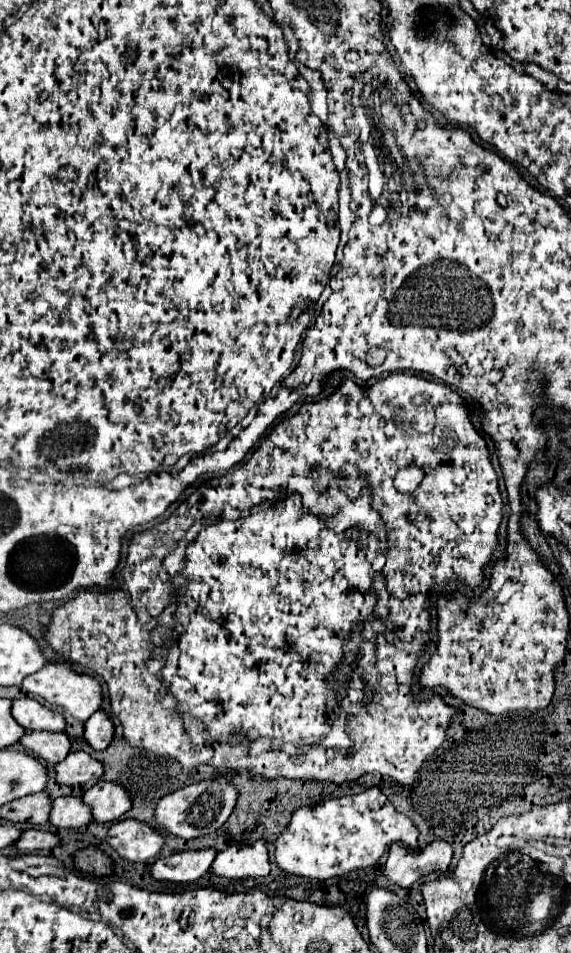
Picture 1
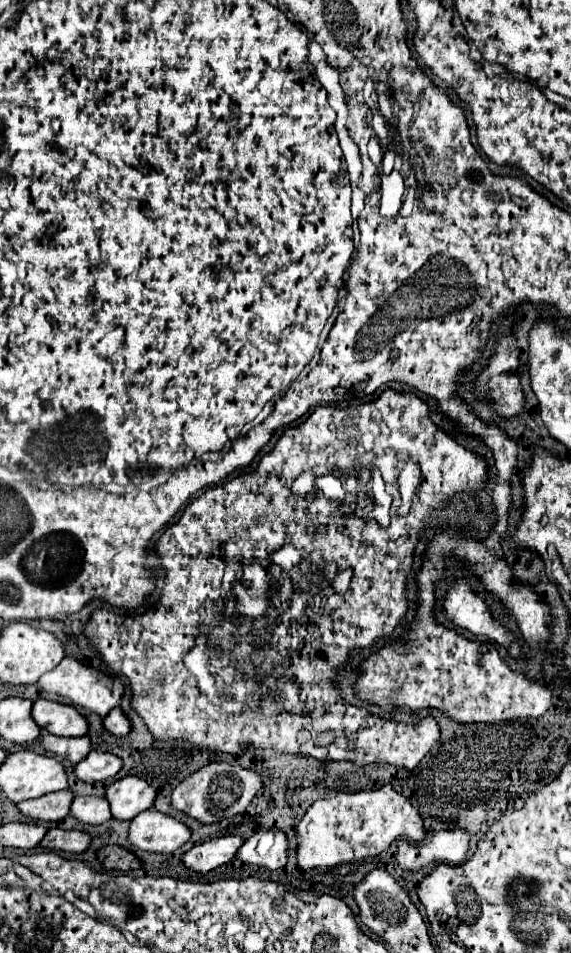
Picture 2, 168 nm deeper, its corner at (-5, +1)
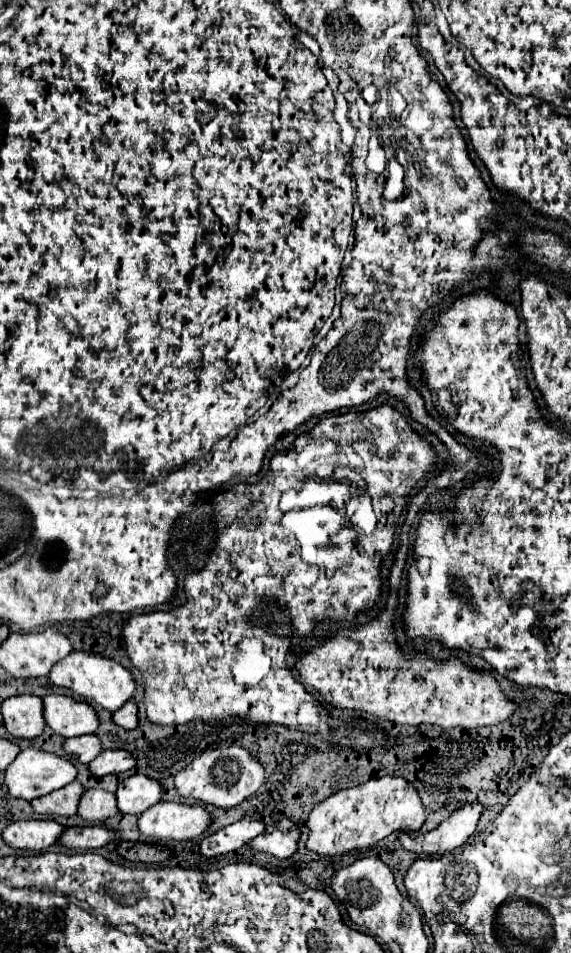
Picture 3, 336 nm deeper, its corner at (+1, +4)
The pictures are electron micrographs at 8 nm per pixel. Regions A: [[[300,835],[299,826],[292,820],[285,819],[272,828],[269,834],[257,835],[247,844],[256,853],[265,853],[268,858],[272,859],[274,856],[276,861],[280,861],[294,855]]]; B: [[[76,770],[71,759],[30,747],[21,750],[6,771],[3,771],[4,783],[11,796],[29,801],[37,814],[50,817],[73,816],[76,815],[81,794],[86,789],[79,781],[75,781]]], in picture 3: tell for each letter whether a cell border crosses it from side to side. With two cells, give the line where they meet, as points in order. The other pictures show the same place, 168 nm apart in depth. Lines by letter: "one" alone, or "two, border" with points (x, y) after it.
A: one
B: two, border (74, 781), (44, 795), (34, 797), (29, 801)

